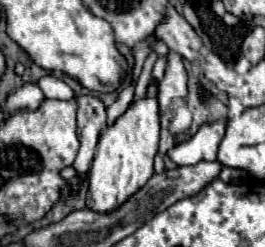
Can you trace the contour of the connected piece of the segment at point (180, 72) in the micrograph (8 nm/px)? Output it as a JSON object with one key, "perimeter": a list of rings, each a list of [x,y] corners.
{"perimeter":[[[174,51],[168,53],[168,67],[166,67],[166,75],[160,81],[160,95],[158,95],[158,103],[160,103],[160,111],[166,111],[168,105],[172,103],[172,99],[184,99],[188,89],[186,89],[186,69],[182,65],[182,57]]]}

